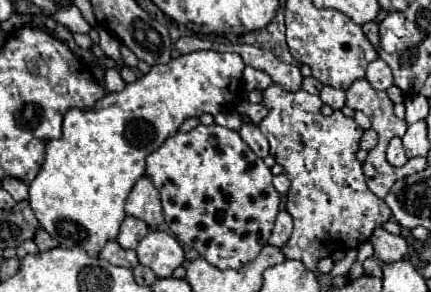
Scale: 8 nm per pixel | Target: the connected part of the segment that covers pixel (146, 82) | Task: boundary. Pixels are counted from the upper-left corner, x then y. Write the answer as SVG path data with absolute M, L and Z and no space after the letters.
M188 53L166 65L154 65L150 73L140 77L136 83L128 83L118 93L106 93L90 109L70 109L64 115L62 137L46 143L46 161L30 183L28 201L40 225L62 247L84 247L88 255L98 255L108 241L118 237L120 225L126 217L124 201L134 183L144 175L146 157L156 151L166 137L176 135L178 127L188 117L200 117L204 113L218 115L226 109L238 93L238 83L242 85L242 71L244 63L238 53Z

